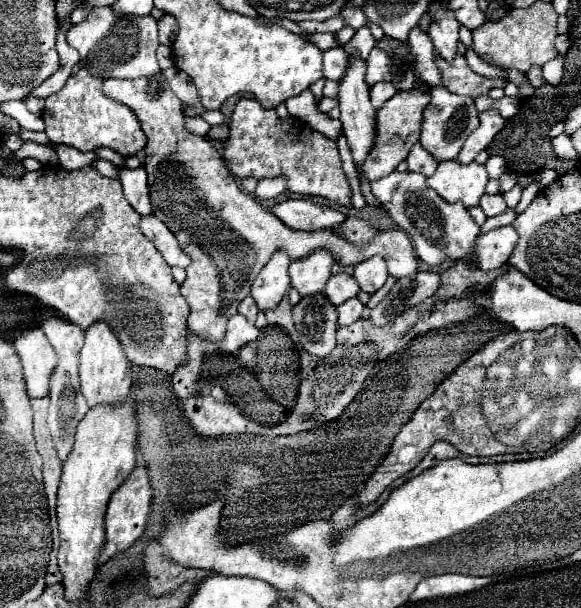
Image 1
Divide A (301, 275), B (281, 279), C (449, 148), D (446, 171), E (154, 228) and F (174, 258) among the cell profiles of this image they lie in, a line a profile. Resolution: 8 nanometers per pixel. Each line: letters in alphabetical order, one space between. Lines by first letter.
A
B
C
D
E F

